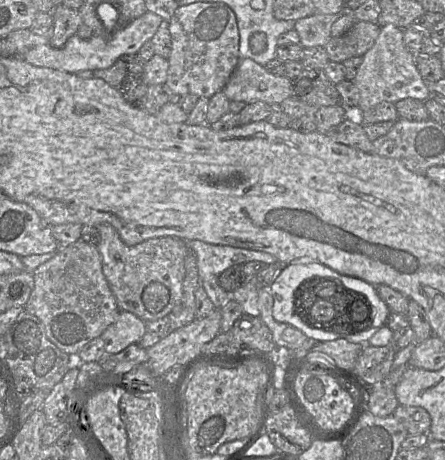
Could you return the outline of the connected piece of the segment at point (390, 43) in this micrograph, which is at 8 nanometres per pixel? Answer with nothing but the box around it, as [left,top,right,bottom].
[353,25,429,112]

